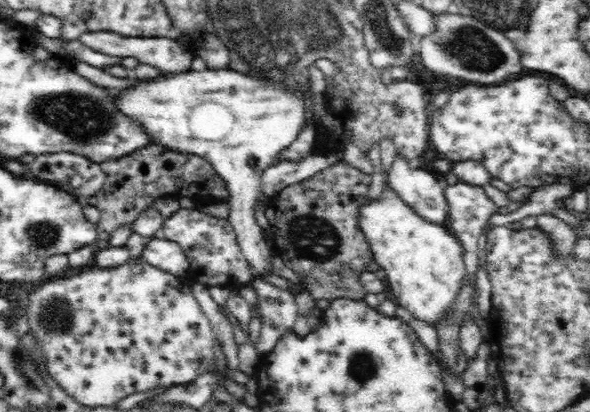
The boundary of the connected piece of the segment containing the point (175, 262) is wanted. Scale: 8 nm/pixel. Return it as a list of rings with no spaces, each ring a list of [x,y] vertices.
[[[158,235],[150,238],[141,255],[151,266],[181,277],[190,264],[179,244]]]

